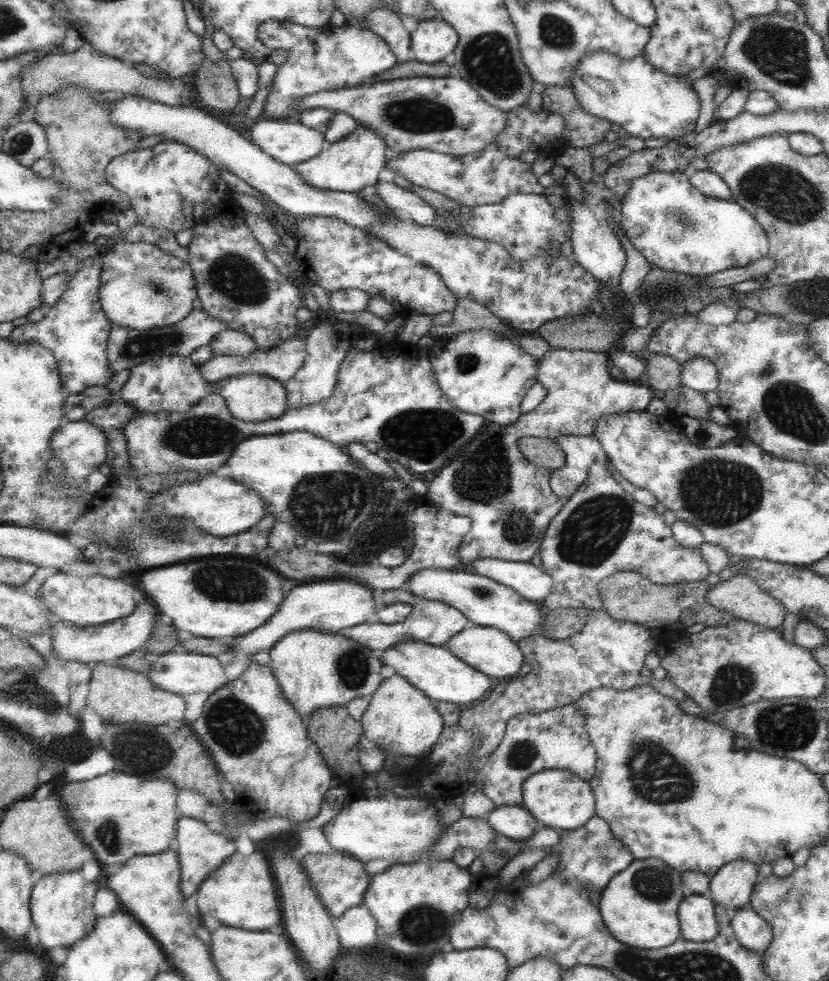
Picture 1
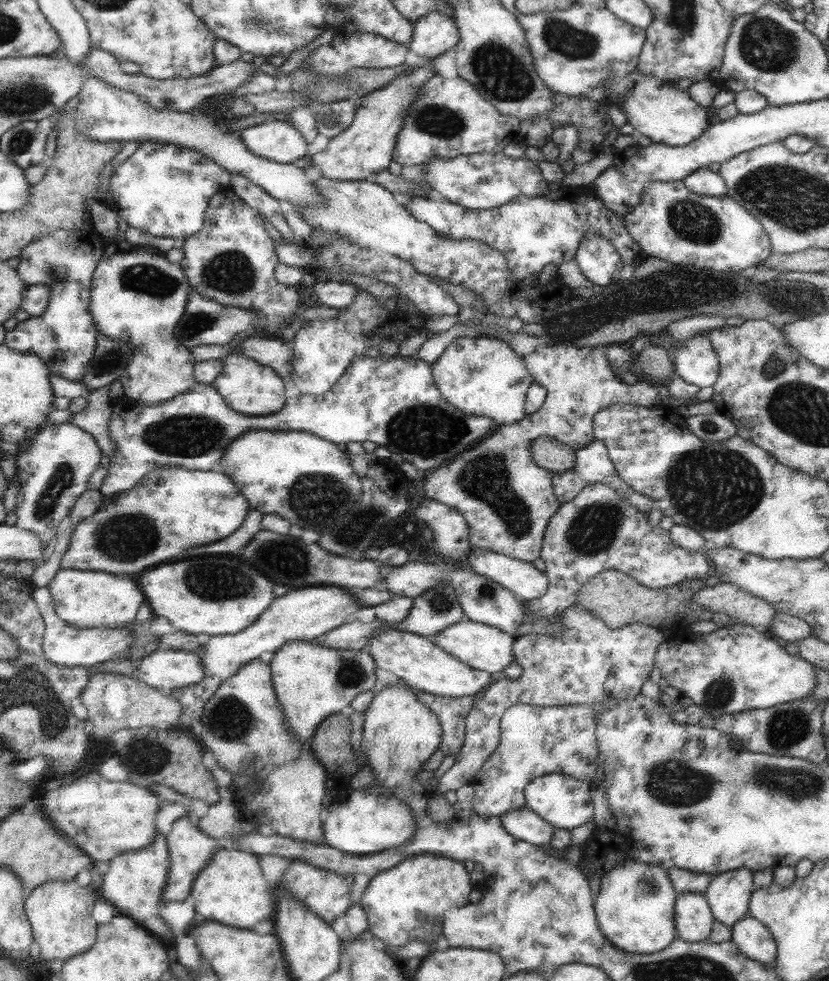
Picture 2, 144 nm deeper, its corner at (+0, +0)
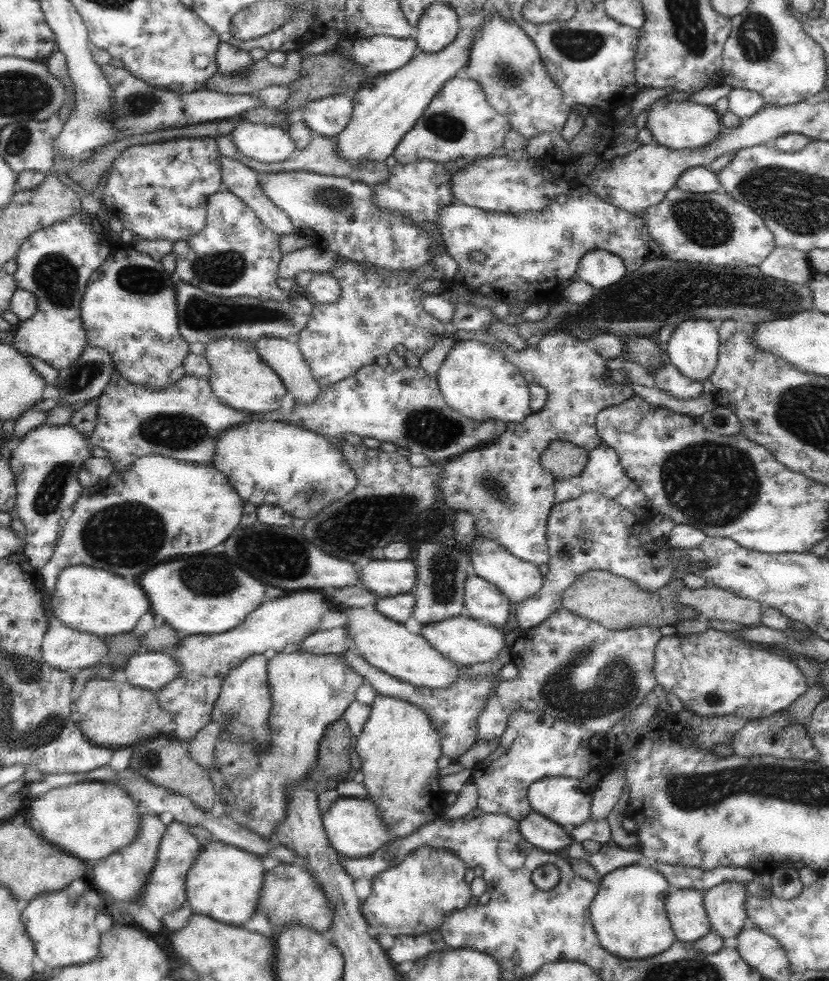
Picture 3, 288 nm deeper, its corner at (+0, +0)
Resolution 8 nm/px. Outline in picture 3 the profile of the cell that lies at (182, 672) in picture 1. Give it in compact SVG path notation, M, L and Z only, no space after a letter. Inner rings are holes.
M139 652L127 660L123 672L129 684L157 692L179 674L179 664L171 654Z

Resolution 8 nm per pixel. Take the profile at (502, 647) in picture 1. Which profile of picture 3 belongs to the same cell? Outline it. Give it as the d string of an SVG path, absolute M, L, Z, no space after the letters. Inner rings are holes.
M453 618L453 620L441 620L437 624L425 624L421 626L421 636L437 650L441 652L441 656L445 656L447 660L461 664L461 666L473 666L473 664L485 664L497 658L497 654L501 650L505 650L505 634L501 634L499 630L495 630L495 626L489 624L481 624L473 618Z

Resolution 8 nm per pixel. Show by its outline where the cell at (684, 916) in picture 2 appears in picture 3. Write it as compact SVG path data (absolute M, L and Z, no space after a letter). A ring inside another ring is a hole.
M671 890L665 900L665 912L675 942L691 946L711 932L703 896L697 890Z

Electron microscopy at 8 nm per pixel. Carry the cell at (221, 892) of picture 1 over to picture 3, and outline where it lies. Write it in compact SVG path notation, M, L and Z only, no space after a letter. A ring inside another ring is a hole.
M209 842L201 846L201 852L197 852L195 862L185 876L185 896L193 914L209 916L221 924L241 928L241 924L257 912L263 880L265 870L261 868L261 858L221 842Z

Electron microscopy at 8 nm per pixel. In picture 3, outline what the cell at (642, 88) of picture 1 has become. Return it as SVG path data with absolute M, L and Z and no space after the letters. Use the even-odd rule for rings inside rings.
M657 100L653 106L647 108L647 124L645 128L651 132L651 136L655 138L655 144L661 144L669 150L699 150L705 148L707 144L713 144L719 134L723 132L721 126L721 118L719 114L711 108L711 106L703 106L703 104L695 104L695 102L667 102L663 104L663 100Z

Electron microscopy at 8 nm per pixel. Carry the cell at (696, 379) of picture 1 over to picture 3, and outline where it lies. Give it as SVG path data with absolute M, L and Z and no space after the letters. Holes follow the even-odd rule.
M697 318L697 320L687 320L687 322L681 322L679 326L673 328L667 344L665 344L665 350L663 350L663 356L669 364L673 364L683 376L687 376L689 380L699 380L703 384L703 380L707 380L717 364L717 356L719 356L719 330L715 330L715 326L709 322L709 320L703 320L703 318Z

